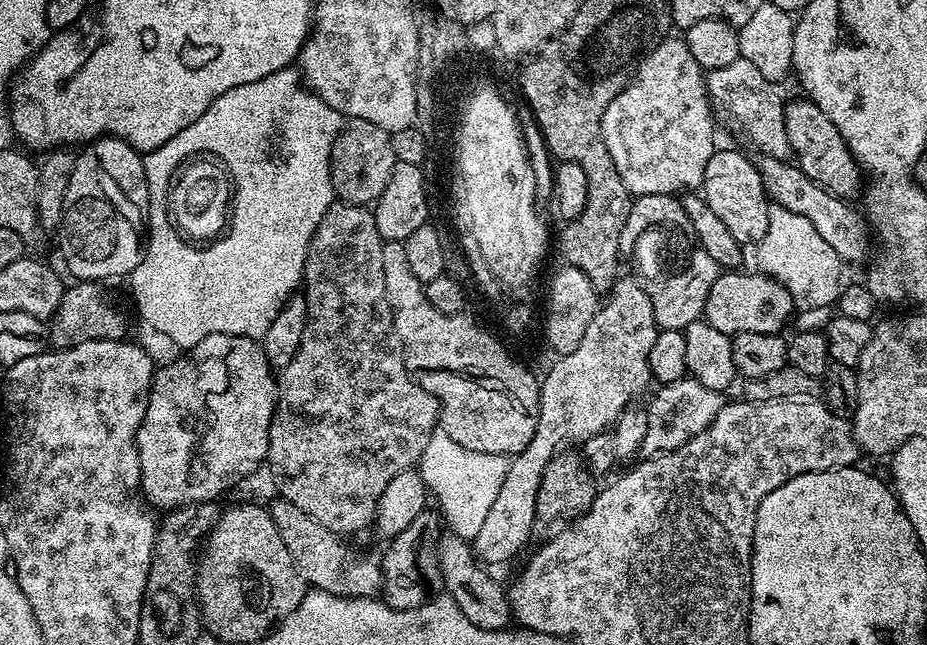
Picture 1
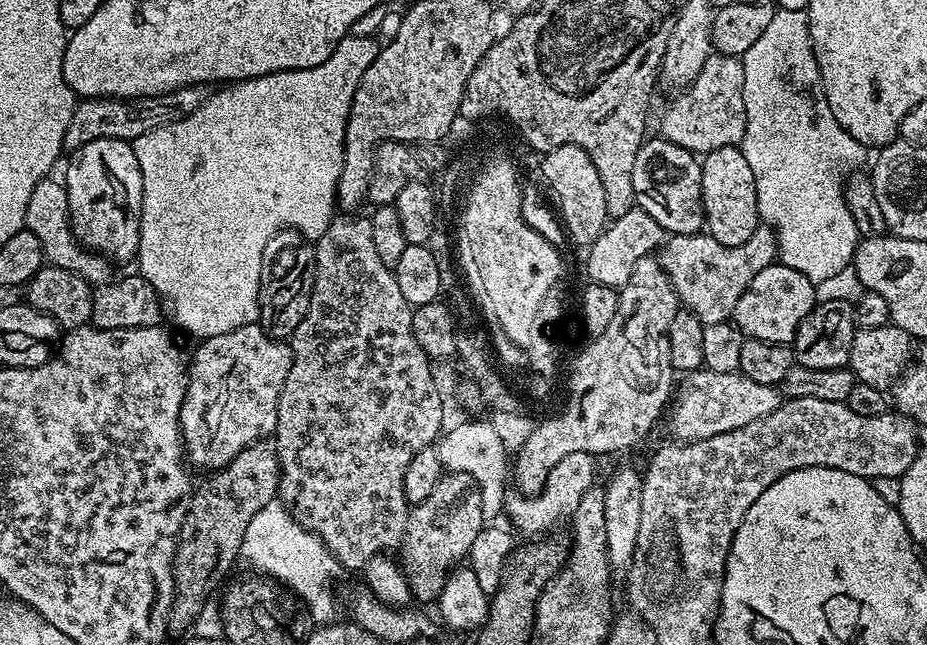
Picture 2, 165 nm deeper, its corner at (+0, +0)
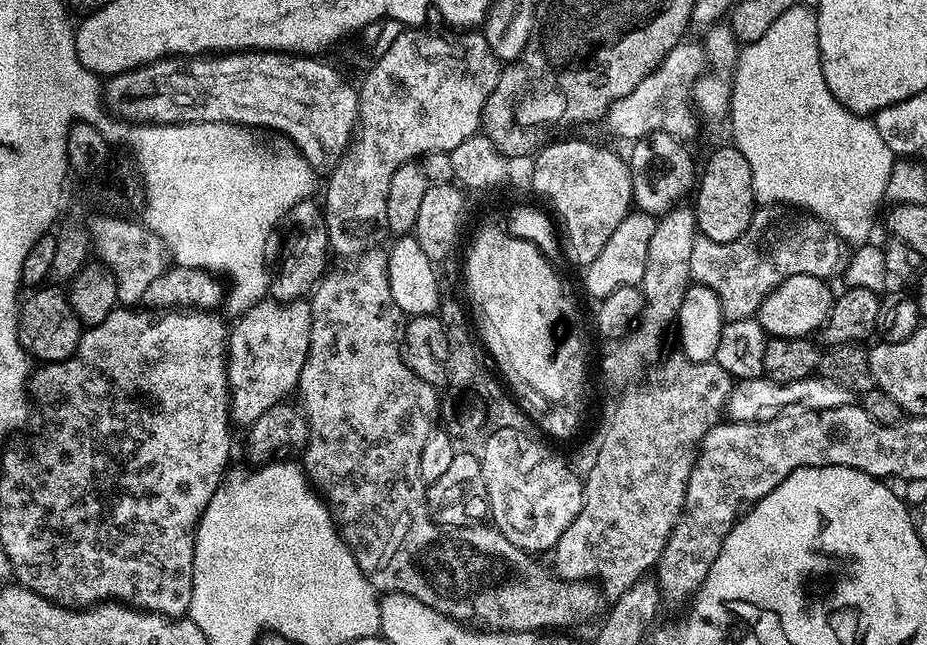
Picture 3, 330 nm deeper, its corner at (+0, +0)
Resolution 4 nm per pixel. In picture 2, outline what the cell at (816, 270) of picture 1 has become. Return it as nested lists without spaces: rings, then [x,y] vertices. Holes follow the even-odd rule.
[[[777,7],[774,18],[770,18],[770,26],[766,26],[765,32],[762,33],[762,38],[758,38],[758,42],[754,42],[754,46],[750,46],[750,50],[746,50],[742,59],[744,62],[744,90],[742,93],[744,98],[744,139],[740,141],[738,147],[741,154],[746,158],[746,162],[750,162],[750,170],[754,170],[761,221],[776,234],[779,263],[798,270],[798,274],[806,274],[806,278],[810,278],[813,282],[832,280],[844,267],[847,269],[851,265],[852,255],[856,252],[856,245],[848,244],[848,215],[852,211],[844,197],[842,181],[853,171],[851,168],[856,164],[855,150],[857,151],[857,149],[854,147],[851,134],[840,125],[838,118],[834,118],[834,114],[830,110],[830,102],[826,102],[824,83],[820,77],[820,67],[812,49],[807,11],[786,10]]]

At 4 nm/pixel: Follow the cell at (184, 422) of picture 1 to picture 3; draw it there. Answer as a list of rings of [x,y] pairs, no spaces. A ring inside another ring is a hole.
[[[265,298],[259,300],[257,304],[247,308],[239,317],[240,320],[230,328],[230,337],[228,339],[228,391],[230,393],[230,414],[237,425],[251,426],[258,418],[262,418],[262,414],[266,414],[266,410],[270,410],[270,406],[275,404],[283,404],[289,399],[288,396],[297,391],[300,383],[300,375],[302,374],[302,366],[306,362],[306,354],[310,350],[310,332],[312,330],[312,306],[307,299],[298,300],[275,300],[273,298]]]

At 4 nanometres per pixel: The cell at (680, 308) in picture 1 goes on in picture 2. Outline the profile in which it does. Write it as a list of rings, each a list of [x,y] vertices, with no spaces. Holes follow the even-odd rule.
[[[767,226],[757,228],[742,246],[722,246],[722,242],[707,234],[672,234],[667,237],[663,252],[662,262],[676,291],[677,301],[699,317],[704,325],[731,321],[734,306],[738,306],[738,298],[742,298],[750,286],[754,274],[770,266],[778,256],[776,234]]]

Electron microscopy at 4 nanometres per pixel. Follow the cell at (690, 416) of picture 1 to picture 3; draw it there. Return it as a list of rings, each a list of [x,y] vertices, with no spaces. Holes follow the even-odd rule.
[[[819,374],[807,376],[798,382],[778,382],[777,380],[761,378],[759,380],[739,381],[739,383],[733,387],[732,393],[729,396],[727,411],[730,416],[732,414],[731,419],[733,421],[747,422],[750,420],[769,420],[770,418],[780,415],[782,412],[795,409],[797,406],[801,409],[809,408],[810,410],[826,410],[827,408],[846,406],[847,404],[853,403],[853,400],[854,392],[852,389]]]

